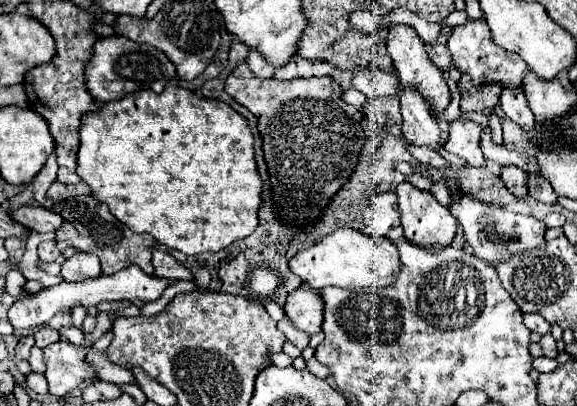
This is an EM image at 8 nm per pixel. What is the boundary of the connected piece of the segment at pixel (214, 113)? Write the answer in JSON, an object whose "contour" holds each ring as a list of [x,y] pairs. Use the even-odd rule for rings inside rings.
{"contour":[[[167,84],[161,94],[155,94],[153,90],[143,90],[143,92],[133,92],[131,96],[125,96],[115,102],[105,102],[99,110],[87,112],[81,116],[81,126],[79,126],[79,152],[77,152],[77,174],[83,182],[91,186],[91,194],[109,206],[111,214],[117,216],[123,224],[127,224],[133,232],[147,232],[151,234],[157,242],[165,244],[167,248],[179,250],[187,256],[201,254],[201,252],[219,252],[233,244],[235,240],[241,240],[249,236],[257,224],[257,210],[261,206],[261,188],[263,182],[257,174],[257,164],[253,158],[253,134],[249,130],[247,120],[235,112],[231,106],[219,102],[219,100],[209,100],[209,98],[199,98],[195,92],[189,92],[181,86]]]}

